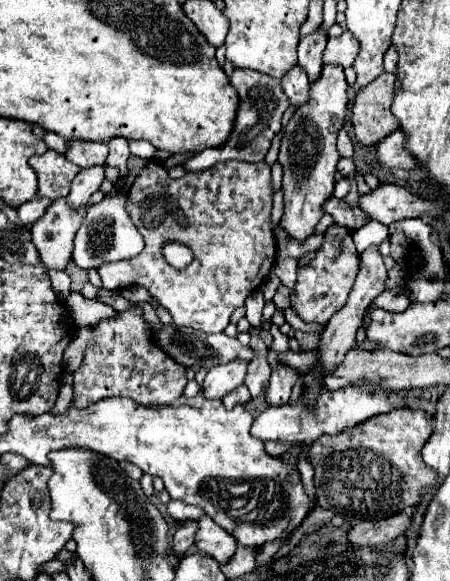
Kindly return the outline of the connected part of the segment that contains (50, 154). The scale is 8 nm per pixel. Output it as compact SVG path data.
M46 150L44 154L34 154L30 158L30 166L38 176L38 196L56 200L60 196L68 196L70 184L78 174L78 166L66 160L64 154Z

